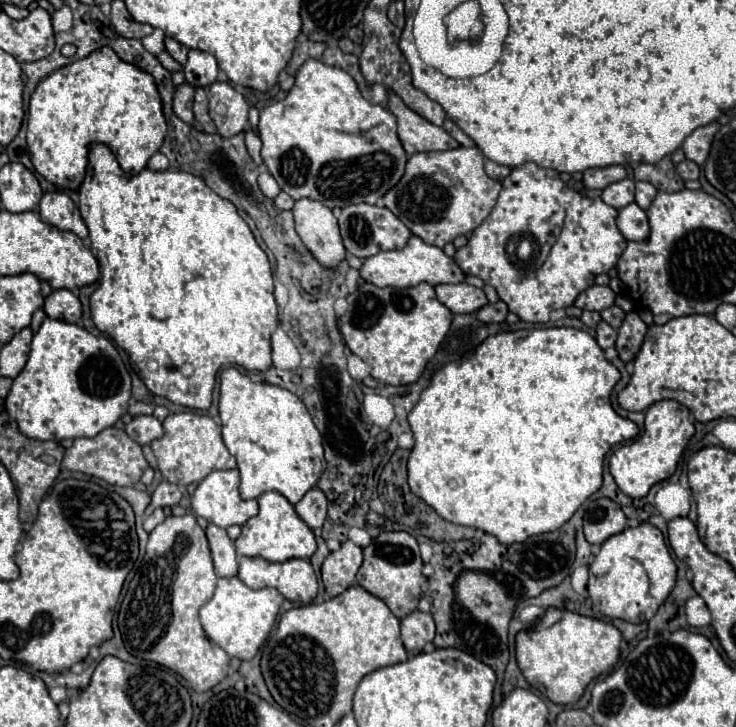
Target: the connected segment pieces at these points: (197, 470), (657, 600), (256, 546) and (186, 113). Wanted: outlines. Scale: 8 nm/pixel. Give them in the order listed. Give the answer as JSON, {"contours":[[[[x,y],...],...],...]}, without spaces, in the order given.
{"contours":[[[[179,412],[179,414],[167,416],[163,420],[163,428],[165,428],[163,438],[153,440],[151,450],[157,458],[161,474],[169,482],[199,484],[213,470],[229,470],[229,468],[237,466],[235,458],[231,456],[231,452],[225,448],[225,444],[221,440],[221,426],[213,418],[193,414],[193,412]]],[[[643,522],[635,528],[627,528],[611,538],[607,538],[601,544],[599,554],[595,556],[595,560],[589,564],[589,596],[593,600],[593,608],[599,610],[601,614],[609,616],[609,618],[621,618],[625,622],[647,622],[655,616],[655,612],[659,610],[659,606],[665,602],[665,598],[669,596],[669,592],[673,590],[677,582],[677,566],[669,554],[669,548],[665,544],[665,538],[661,534],[661,530],[649,522]]],[[[269,490],[257,498],[259,514],[253,516],[243,528],[241,536],[235,540],[239,556],[261,556],[269,562],[285,562],[289,558],[311,558],[317,550],[317,540],[313,530],[299,518],[295,506],[275,490]]],[[[183,84],[183,86],[177,86],[177,92],[175,92],[175,98],[173,98],[173,110],[175,114],[187,122],[187,124],[193,124],[193,96],[195,96],[195,88],[189,86],[189,84]]]]}

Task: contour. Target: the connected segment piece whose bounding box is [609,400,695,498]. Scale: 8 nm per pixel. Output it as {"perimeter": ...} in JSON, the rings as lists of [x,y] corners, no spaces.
{"perimeter":[[[659,400],[651,404],[645,410],[645,432],[639,438],[619,446],[609,458],[609,472],[619,490],[629,498],[643,498],[653,484],[667,480],[675,472],[693,432],[695,426],[691,422],[691,414],[683,404],[677,400]]]}

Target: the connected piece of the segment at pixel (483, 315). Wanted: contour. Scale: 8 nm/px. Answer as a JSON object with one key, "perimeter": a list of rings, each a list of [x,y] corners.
{"perimeter":[[[497,300],[495,304],[485,304],[483,308],[479,308],[477,312],[475,312],[475,318],[479,320],[479,322],[503,322],[505,320],[505,316],[507,316],[507,304],[505,302],[501,302],[501,300]]]}

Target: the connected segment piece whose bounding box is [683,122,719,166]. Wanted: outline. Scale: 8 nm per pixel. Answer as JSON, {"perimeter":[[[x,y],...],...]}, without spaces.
{"perimeter":[[[711,122],[707,126],[697,128],[693,134],[689,134],[687,140],[683,142],[685,158],[703,166],[709,156],[709,148],[711,148],[711,142],[713,142],[713,136],[717,130],[719,130],[719,122]]]}

